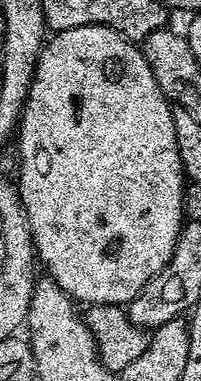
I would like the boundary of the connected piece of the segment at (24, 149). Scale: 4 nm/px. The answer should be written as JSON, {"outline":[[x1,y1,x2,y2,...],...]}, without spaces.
{"outline":[[90,24,89,26,77,26,70,28,64,32,56,32,44,43,43,51,39,54,39,61,35,64,35,73,31,76,31,85,27,91,27,101,23,103,23,112,17,123,17,138,19,134,19,181,17,187,19,190,19,201,23,204,23,212,27,215,27,225,31,231,31,242,35,246,35,255,38,263,47,267,47,272,51,275,51,284,59,288,72,301,80,302,84,300,84,305,92,304,117,304,126,306,132,300,137,298,137,294,141,294,141,290,155,275,165,267,169,262,169,258,173,254,173,250,177,246,177,238,179,232,185,223,183,215,183,190,185,187,185,177,183,167,181,166,181,154,177,154,177,134,173,130,173,114,171,113,172,105,167,99,167,95,161,90,161,86,157,86,157,78,153,74,153,70,149,66,149,62,143,56,142,51,132,41,126,40,119,32,114,32,112,28,106,28,104,24]]}

